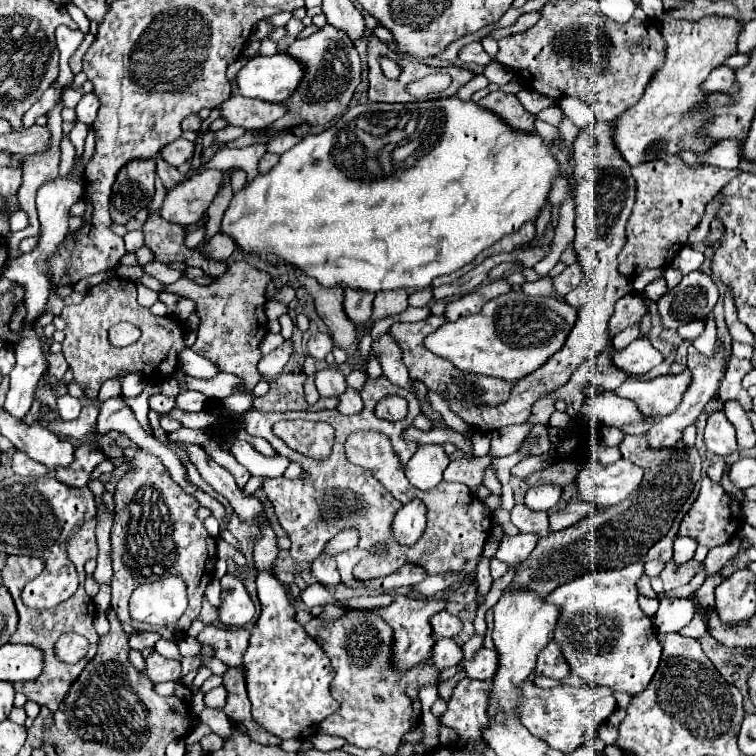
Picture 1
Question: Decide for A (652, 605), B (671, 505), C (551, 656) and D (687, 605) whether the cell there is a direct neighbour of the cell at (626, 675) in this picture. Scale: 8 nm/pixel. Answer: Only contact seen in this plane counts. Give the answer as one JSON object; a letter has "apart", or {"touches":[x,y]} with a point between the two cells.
{"A":{"touches":[641,608]},"B":{"touches":[591,571]},"C":{"touches":[563,655]},"D":{"touches":[654,625]}}

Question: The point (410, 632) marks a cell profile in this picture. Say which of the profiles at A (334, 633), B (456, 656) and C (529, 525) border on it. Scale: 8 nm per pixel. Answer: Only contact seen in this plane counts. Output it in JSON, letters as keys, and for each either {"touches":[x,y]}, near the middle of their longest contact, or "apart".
{"A":{"touches":[393,643]},"B":{"touches":[433,647]},"C":"apart"}

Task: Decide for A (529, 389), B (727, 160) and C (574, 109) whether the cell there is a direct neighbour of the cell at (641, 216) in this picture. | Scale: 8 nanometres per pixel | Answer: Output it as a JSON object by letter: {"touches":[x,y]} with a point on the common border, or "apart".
{"A":{"touches":[635,188]},"B":{"touches":[704,163]},"C":"apart"}

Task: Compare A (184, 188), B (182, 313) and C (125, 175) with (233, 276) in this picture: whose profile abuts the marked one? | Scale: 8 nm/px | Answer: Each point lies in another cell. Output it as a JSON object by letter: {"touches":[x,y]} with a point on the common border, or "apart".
{"A":"apart","B":{"touches":[192,301]},"C":"apart"}

